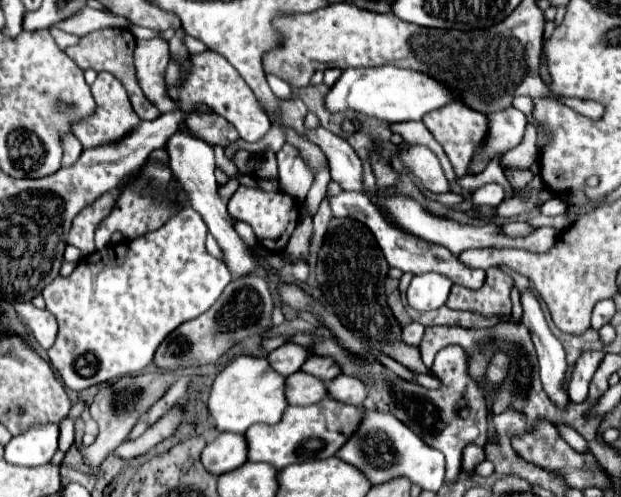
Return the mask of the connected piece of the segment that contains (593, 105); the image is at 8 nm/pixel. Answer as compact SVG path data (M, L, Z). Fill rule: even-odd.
M559 99L559 101L567 107L571 107L573 111L589 117L589 119L603 117L603 105L597 101L583 101L583 99Z

